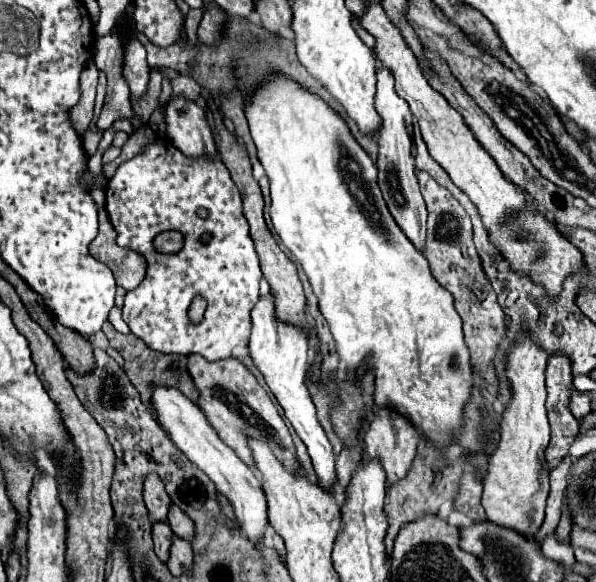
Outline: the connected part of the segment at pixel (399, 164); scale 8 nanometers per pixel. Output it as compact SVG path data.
M378 68L376 72L376 110L382 118L382 124L376 132L378 136L378 186L384 194L386 206L402 228L406 238L424 252L426 248L426 204L418 188L418 180L414 174L414 146L412 146L412 112L408 104L396 94L394 78L386 68Z

